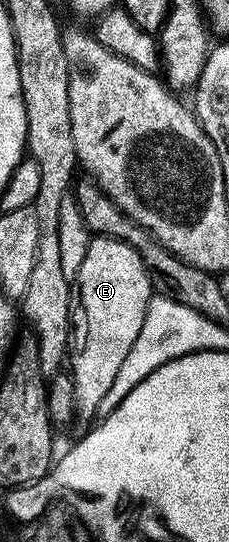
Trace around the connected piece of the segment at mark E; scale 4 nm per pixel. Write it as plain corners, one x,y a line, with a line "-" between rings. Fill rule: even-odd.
92,237
77,279
77,305
73,310
75,339
69,354
69,373
77,392
75,413
80,423
90,423
95,418
97,404
101,404
101,399
108,394
117,372
121,369
121,363
125,361
125,356
129,356
129,348
133,348
137,340
137,332
141,332
141,324
145,324
145,312
151,297
151,275
148,274
139,253
116,238

